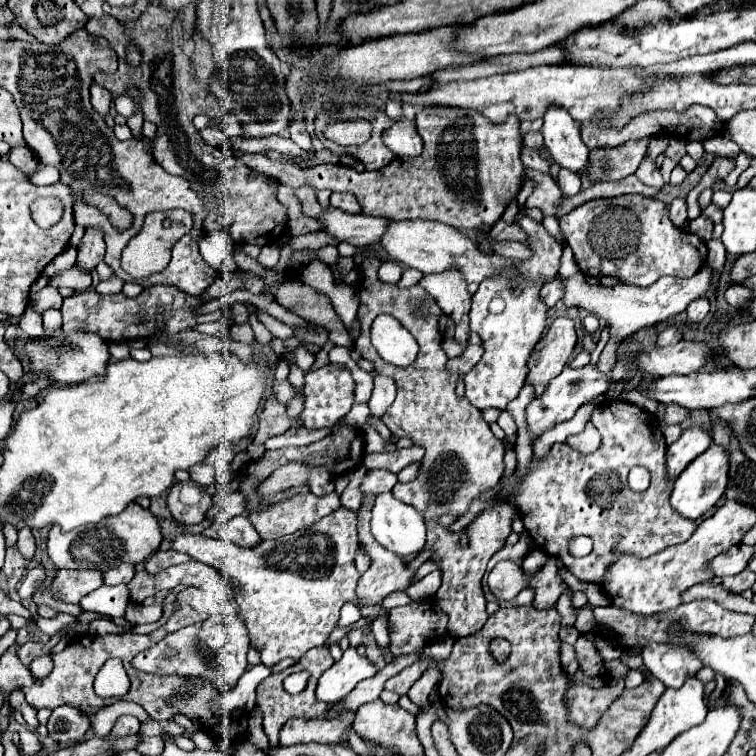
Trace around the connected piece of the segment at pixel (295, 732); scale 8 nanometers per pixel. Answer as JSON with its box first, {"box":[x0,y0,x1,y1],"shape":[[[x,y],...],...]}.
{"box":[281,713,353,745],"shape":[[[343,713],[339,719],[289,719],[283,725],[281,745],[305,745],[305,743],[339,743],[347,739],[345,729],[351,725],[353,713]]]}

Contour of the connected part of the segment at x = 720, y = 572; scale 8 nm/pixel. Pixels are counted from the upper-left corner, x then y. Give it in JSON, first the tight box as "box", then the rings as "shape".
{"box":[711,543,755,577],"shape":[[[739,543],[739,545],[731,547],[731,551],[711,559],[711,571],[715,571],[717,577],[737,575],[737,573],[741,573],[747,567],[747,563],[753,557],[753,553],[755,553],[753,547]]]}

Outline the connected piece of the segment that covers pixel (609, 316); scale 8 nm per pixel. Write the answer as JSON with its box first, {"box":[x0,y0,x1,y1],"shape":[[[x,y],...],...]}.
{"box":[565,267,711,380],"shape":[[[703,267],[701,271],[697,271],[693,277],[689,279],[679,279],[679,277],[663,277],[657,279],[653,285],[649,287],[635,287],[635,285],[615,285],[615,287],[603,287],[603,285],[587,285],[585,283],[585,275],[579,271],[577,275],[565,279],[565,305],[567,307],[583,307],[591,313],[595,313],[597,317],[603,317],[609,325],[611,325],[611,339],[607,341],[601,359],[599,359],[599,369],[603,369],[607,373],[607,379],[611,380],[609,369],[615,363],[615,349],[617,345],[631,337],[635,331],[651,327],[655,323],[667,321],[679,313],[683,313],[687,309],[687,305],[699,297],[707,295],[711,283],[711,267]]]}

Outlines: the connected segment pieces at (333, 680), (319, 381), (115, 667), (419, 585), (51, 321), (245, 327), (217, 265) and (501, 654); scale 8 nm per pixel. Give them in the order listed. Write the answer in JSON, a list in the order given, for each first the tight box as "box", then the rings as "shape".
[{"box":[315,649,375,703],"shape":[[[347,649],[343,659],[335,663],[335,667],[327,669],[317,683],[315,695],[319,701],[337,703],[341,701],[359,681],[375,675],[375,667],[367,661],[365,655],[359,655],[357,649]]]},{"box":[299,363,355,429],"shape":[[[329,363],[321,369],[305,373],[305,385],[303,385],[303,397],[305,407],[299,415],[305,429],[321,429],[321,427],[333,427],[341,417],[345,417],[353,405],[353,389],[355,381],[351,377],[351,371],[339,363]]]},{"box":[94,658,130,698],"shape":[[[119,658],[107,660],[94,680],[95,693],[102,698],[121,697],[130,688],[130,680]]]},{"box":[406,570,442,602],"shape":[[[435,570],[423,577],[421,580],[413,583],[406,593],[414,602],[422,602],[426,598],[435,596],[442,583],[442,573]]]},{"box":[43,309,61,335],"shape":[[[47,309],[45,313],[43,313],[43,329],[45,329],[45,333],[47,335],[51,335],[51,333],[55,333],[57,329],[61,327],[61,311],[59,309]]]},{"box":[229,323,255,345],"shape":[[[235,323],[235,325],[231,327],[231,331],[229,331],[229,337],[237,339],[237,341],[243,341],[243,343],[249,343],[249,345],[251,345],[253,339],[255,339],[249,323]]]},{"box":[198,231,237,273],"shape":[[[211,231],[202,235],[198,241],[200,253],[208,265],[219,273],[234,272],[237,265],[233,261],[235,242],[225,231]]]},{"box":[491,639,511,661],"shape":[[[493,639],[493,643],[491,643],[491,653],[493,653],[493,657],[495,657],[497,661],[505,661],[507,655],[509,655],[509,651],[511,651],[511,647],[509,647],[509,643],[507,643],[505,639]]]}]

